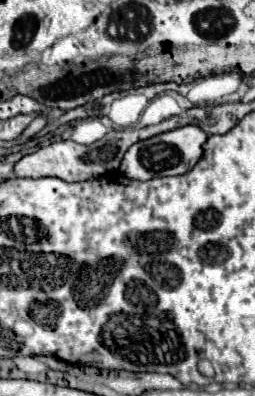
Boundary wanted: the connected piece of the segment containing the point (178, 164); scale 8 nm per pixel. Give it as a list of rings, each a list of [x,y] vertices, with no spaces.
[[[182,126],[180,130],[172,130],[168,134],[158,134],[156,138],[136,142],[124,156],[120,172],[134,180],[152,180],[158,176],[182,176],[190,172],[202,158],[206,140],[208,134],[204,134],[204,130],[200,130],[198,126]]]

